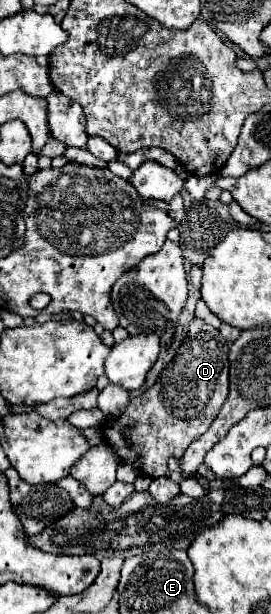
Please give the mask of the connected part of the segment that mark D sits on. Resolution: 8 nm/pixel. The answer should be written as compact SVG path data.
M193 319L189 333L173 361L163 369L161 377L145 393L131 399L123 415L113 425L103 425L105 439L117 449L117 455L149 477L163 477L167 473L167 459L181 457L183 451L201 437L229 393L229 343L211 325Z

